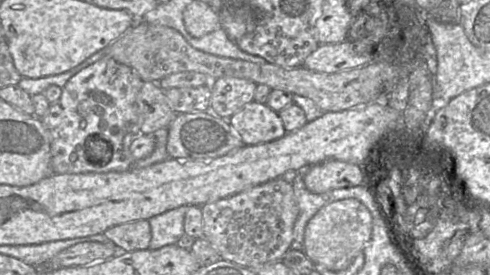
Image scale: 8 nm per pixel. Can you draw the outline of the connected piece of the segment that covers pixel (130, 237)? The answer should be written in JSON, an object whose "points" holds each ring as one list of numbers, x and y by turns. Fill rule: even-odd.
{"points":[[137,220,108,228,103,233,126,252,149,249,152,238,148,220]]}

